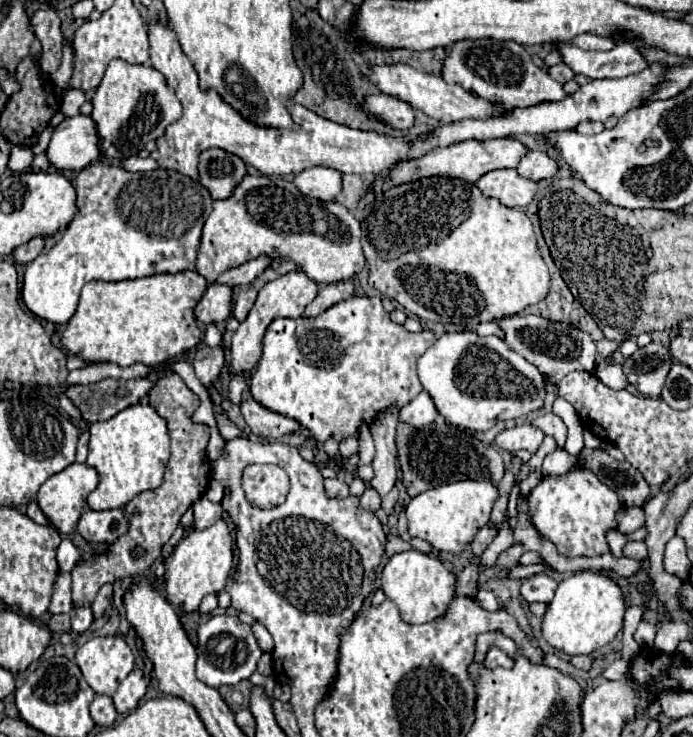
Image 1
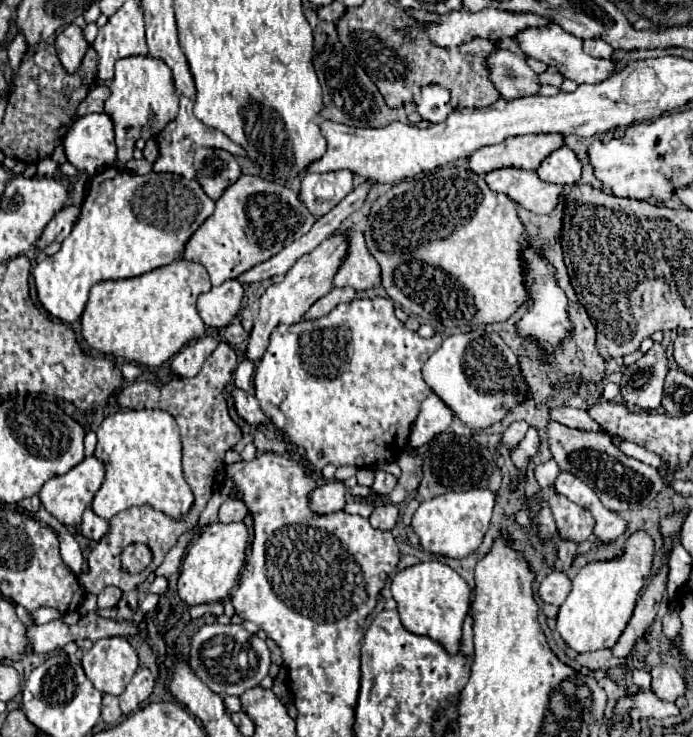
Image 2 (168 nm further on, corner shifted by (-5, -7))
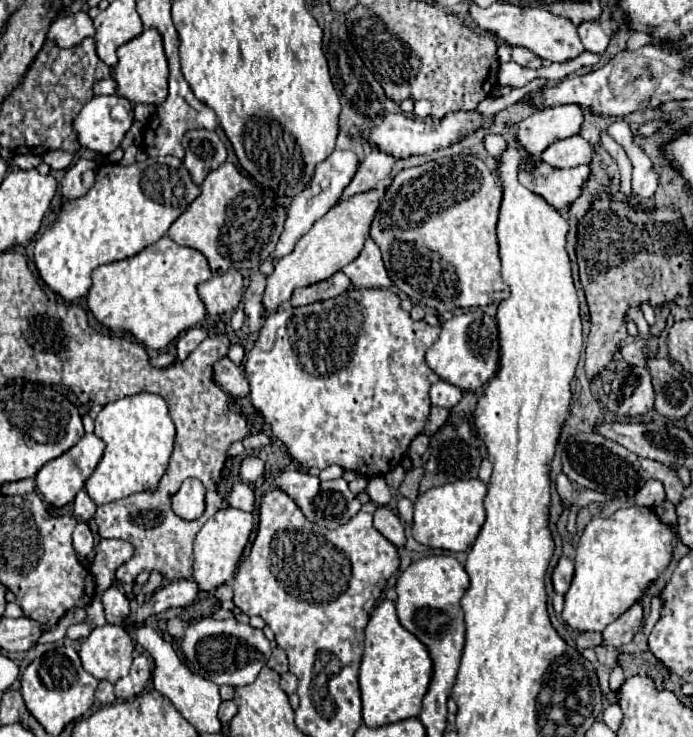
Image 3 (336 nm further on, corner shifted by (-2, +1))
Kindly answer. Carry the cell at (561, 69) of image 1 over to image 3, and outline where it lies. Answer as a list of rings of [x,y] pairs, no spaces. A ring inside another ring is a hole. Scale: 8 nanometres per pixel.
[[[511,46],[511,60],[521,64],[521,66],[527,66],[527,68],[539,68],[541,66],[541,58],[537,54],[533,54],[531,50],[521,48],[521,46]]]

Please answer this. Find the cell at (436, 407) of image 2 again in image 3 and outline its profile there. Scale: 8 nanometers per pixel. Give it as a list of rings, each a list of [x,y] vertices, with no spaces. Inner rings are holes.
[[[439,380],[437,384],[431,386],[431,404],[433,406],[445,406],[451,410],[461,398],[463,398],[463,390],[459,386],[453,386],[451,382]]]

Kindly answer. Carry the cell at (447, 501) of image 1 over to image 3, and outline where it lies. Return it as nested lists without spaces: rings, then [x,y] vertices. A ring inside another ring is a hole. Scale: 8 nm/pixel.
[[[457,480],[427,490],[415,500],[413,538],[425,546],[449,552],[465,552],[475,542],[481,526],[485,524],[485,508],[483,508],[485,494],[487,484],[483,484],[481,480]]]

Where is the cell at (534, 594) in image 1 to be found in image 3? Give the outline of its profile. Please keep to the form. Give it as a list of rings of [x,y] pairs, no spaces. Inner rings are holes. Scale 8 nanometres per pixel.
[[[563,556],[559,560],[559,564],[555,566],[555,570],[553,570],[553,588],[555,588],[557,594],[565,594],[569,590],[569,584],[573,580],[573,574],[575,574],[573,562]]]

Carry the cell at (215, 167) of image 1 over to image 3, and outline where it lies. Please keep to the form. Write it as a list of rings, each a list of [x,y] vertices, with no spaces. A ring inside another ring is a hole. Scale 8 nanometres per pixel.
[[[187,130],[181,136],[181,144],[185,148],[185,168],[197,186],[227,158],[225,144],[213,130]]]

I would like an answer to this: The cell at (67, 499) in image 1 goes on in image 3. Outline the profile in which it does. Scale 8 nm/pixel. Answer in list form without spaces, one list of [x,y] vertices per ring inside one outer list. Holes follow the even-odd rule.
[[[85,434],[75,446],[71,446],[65,454],[49,460],[35,476],[37,482],[37,492],[43,496],[43,500],[55,508],[61,508],[69,502],[73,502],[75,494],[85,486],[85,480],[91,476],[91,472],[95,470],[95,466],[99,464],[101,456],[105,450],[105,442],[101,442],[101,438],[97,438],[95,434]]]

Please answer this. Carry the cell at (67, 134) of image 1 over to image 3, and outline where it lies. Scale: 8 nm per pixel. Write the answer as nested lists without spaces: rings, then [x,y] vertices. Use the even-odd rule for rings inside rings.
[[[117,94],[95,96],[83,106],[79,116],[75,118],[75,130],[81,146],[99,152],[101,156],[111,154],[121,144],[131,124],[133,124],[133,104]],[[119,102],[125,102],[125,108],[129,110],[127,120],[123,122],[115,122],[111,118],[111,108]]]

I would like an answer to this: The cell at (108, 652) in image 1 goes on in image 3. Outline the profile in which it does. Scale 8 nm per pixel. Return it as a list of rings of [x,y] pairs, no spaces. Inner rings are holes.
[[[105,624],[93,628],[93,632],[81,640],[81,662],[83,668],[97,680],[117,682],[129,674],[133,660],[133,640],[125,628],[115,624]]]

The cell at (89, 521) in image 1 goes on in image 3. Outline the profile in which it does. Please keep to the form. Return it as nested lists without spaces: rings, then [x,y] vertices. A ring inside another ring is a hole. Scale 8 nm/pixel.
[[[81,490],[77,496],[75,496],[75,502],[73,502],[73,512],[77,518],[81,520],[91,520],[95,516],[95,502],[87,496],[85,490]]]

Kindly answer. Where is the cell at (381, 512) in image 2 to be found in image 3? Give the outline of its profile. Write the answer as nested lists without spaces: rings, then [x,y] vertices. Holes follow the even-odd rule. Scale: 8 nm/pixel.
[[[379,506],[373,514],[375,528],[397,548],[405,548],[405,528],[395,512],[391,512],[387,506]]]

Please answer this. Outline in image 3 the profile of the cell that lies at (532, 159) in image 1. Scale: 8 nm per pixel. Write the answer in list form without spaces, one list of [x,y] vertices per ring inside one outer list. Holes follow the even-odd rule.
[[[571,136],[559,142],[553,142],[543,154],[541,160],[551,164],[553,168],[573,168],[579,164],[591,162],[591,144],[583,136]]]

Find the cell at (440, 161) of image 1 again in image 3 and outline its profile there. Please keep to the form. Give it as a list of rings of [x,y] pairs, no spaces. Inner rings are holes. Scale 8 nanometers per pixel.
[[[577,104],[551,106],[537,110],[529,118],[517,124],[519,142],[535,156],[539,156],[549,144],[575,136],[583,126],[583,110]]]

